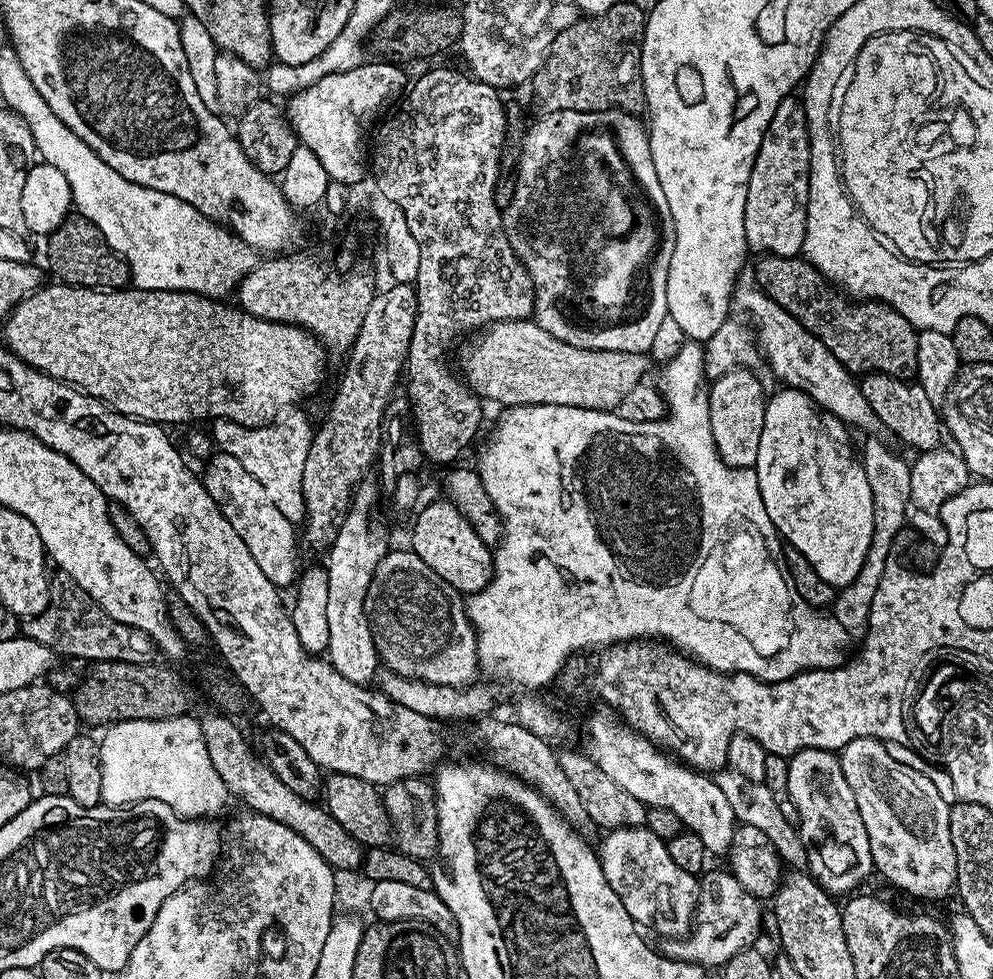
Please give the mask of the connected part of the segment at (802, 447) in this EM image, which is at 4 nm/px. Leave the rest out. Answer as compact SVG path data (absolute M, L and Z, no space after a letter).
M781 387L781 392L776 392L767 397L764 405L764 421L762 422L762 442L758 442L758 458L756 459L755 473L758 478L758 490L762 494L762 502L766 506L766 514L770 514L770 522L774 522L777 533L786 541L787 547L798 550L814 570L818 570L818 578L826 582L834 590L845 588L858 578L862 564L866 561L866 554L870 550L870 542L874 534L874 498L870 494L870 482L866 482L866 470L861 457L852 449L852 440L848 437L849 429L830 413L818 408L816 403L801 392L799 388Z

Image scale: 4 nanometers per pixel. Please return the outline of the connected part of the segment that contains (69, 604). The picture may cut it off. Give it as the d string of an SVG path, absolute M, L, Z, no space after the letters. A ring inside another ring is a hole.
M67 578L61 579L61 581L61 584L53 583L51 585L50 599L46 610L42 614L23 621L23 635L29 636L34 642L42 642L42 646L51 648L53 653L60 655L61 652L64 656L77 656L80 660L88 660L87 662L121 660L131 664L153 663L155 656L152 655L157 655L158 649L146 633L112 618L94 598L90 598L90 594L86 594L86 590L82 590L82 586L78 586Z

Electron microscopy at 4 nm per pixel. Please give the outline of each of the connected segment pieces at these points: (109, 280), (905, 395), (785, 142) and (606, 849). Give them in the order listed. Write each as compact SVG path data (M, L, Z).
M65 216L64 221L50 233L47 240L48 260L63 283L97 290L119 290L129 287L128 264L110 247L102 233L85 216Z
M870 372L860 380L860 389L862 394L866 394L881 425L885 429L888 427L902 443L917 448L915 451L920 454L934 452L941 447L942 412L936 409L937 401L926 394L919 382L899 380L881 372Z
M796 98L786 99L778 106L778 110L774 110L774 118L770 118L770 126L766 126L762 146L758 146L758 158L754 158L754 170L750 170L744 225L746 226L746 242L753 253L760 252L759 254L785 258L796 258L801 255L806 234L809 158L810 142L808 141L808 124L804 120L803 103Z
M645 826L621 827L605 836L598 857L604 866L604 877L610 882L614 894L622 898L622 906L626 906L626 914L640 926L649 920L667 938L687 937L694 928L696 903L700 897L697 877L674 866L674 862L670 862L667 843Z

